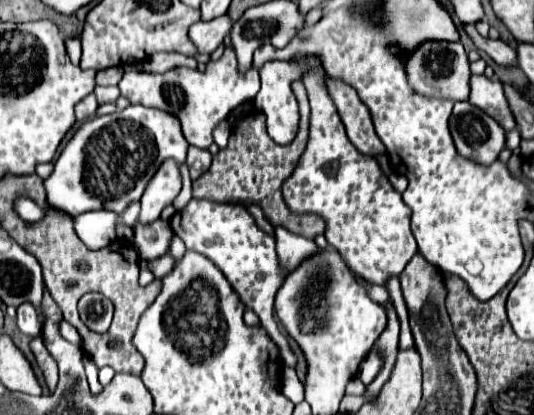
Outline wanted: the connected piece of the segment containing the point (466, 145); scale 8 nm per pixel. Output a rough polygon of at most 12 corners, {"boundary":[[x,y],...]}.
{"boundary":[[455,102],[457,152],[483,166],[505,148],[505,130],[469,102]]}

